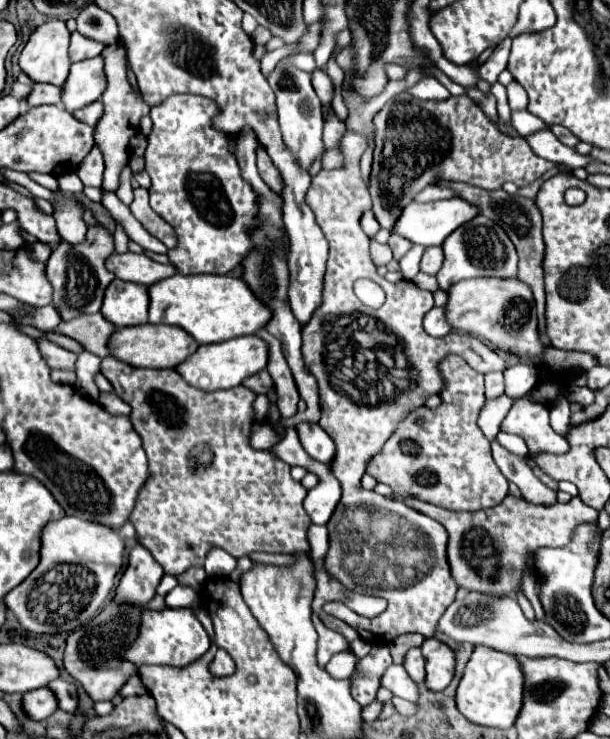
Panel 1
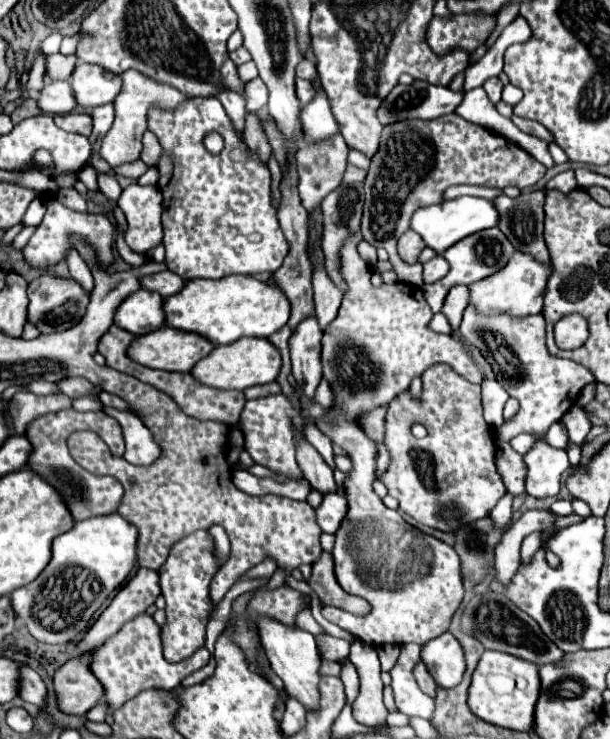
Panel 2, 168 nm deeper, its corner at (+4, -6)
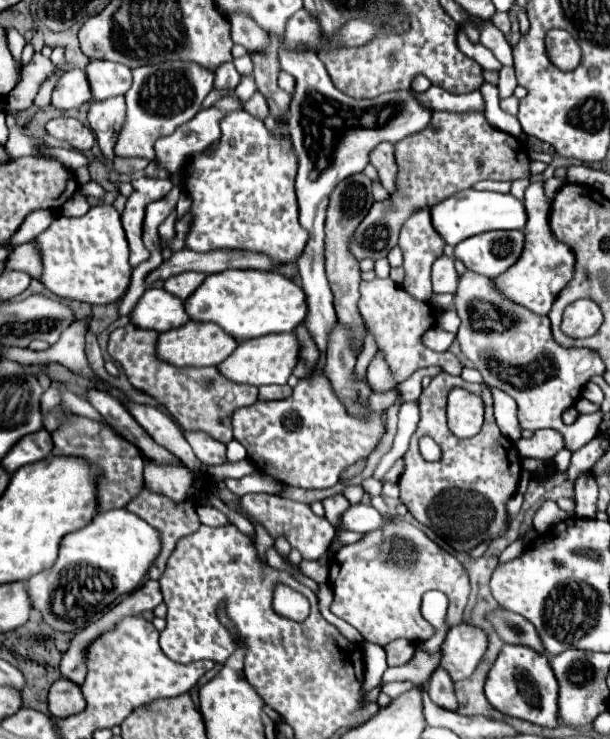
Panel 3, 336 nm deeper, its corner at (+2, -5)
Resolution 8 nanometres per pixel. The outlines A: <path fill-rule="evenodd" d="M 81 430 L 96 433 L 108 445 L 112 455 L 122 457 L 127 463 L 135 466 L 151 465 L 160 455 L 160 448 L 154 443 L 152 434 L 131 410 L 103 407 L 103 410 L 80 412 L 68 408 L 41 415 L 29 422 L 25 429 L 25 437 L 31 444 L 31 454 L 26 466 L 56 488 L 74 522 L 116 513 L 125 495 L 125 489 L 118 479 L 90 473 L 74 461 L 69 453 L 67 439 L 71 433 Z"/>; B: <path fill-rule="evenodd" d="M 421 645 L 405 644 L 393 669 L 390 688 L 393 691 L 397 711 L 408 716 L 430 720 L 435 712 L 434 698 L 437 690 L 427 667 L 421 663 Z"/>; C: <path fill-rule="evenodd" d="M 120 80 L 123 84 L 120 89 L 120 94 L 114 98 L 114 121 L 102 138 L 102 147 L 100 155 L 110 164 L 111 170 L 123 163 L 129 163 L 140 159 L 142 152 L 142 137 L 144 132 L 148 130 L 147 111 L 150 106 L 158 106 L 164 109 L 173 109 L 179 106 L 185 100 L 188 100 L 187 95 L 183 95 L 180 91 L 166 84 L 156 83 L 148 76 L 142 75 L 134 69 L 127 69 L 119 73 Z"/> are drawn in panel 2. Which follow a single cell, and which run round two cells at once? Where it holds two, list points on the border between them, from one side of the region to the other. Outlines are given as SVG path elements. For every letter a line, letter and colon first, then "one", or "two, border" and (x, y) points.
A: two, border (102, 410), (109, 414), (121, 428), (124, 440), (122, 456)
B: two, border (420, 662), (412, 669), (415, 682), (433, 698)
C: one

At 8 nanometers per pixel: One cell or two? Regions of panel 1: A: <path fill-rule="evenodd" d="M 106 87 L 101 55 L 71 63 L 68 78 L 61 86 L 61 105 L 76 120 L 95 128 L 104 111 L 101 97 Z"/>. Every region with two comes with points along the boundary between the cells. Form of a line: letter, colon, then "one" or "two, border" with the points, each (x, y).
A: two, border (100, 100), (94, 100), (71, 112)

